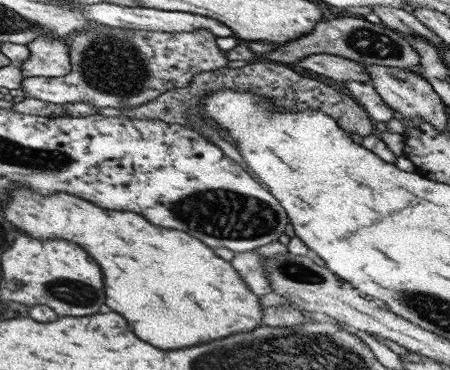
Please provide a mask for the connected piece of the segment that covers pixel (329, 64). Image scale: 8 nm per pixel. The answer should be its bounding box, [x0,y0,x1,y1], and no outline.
[294,54,371,84]

